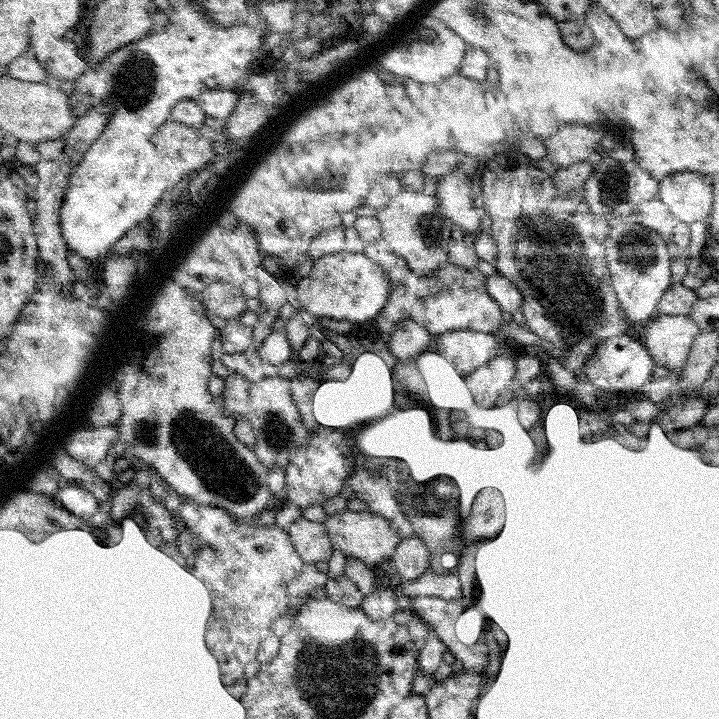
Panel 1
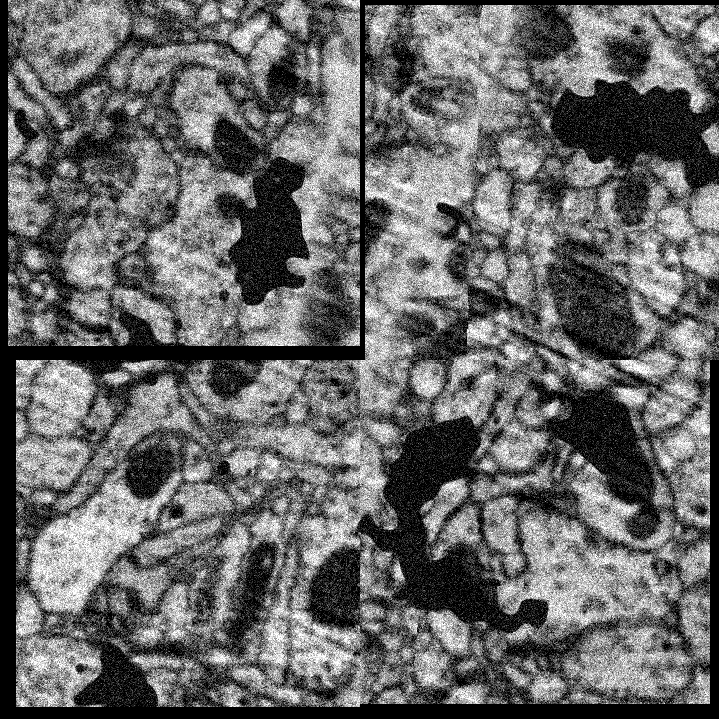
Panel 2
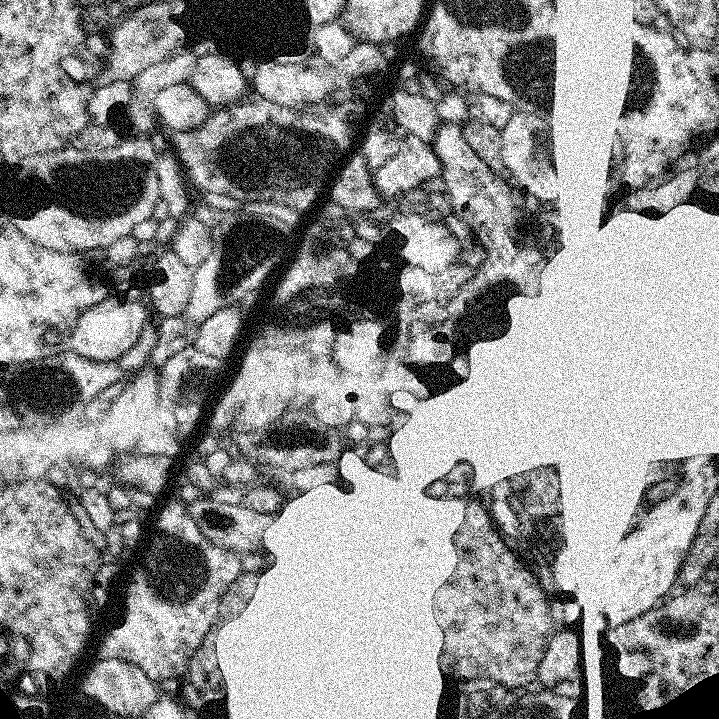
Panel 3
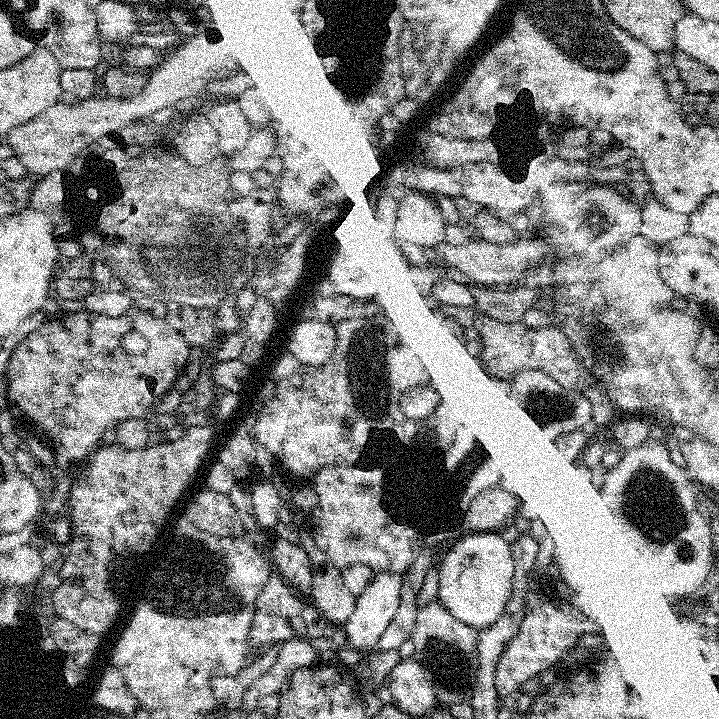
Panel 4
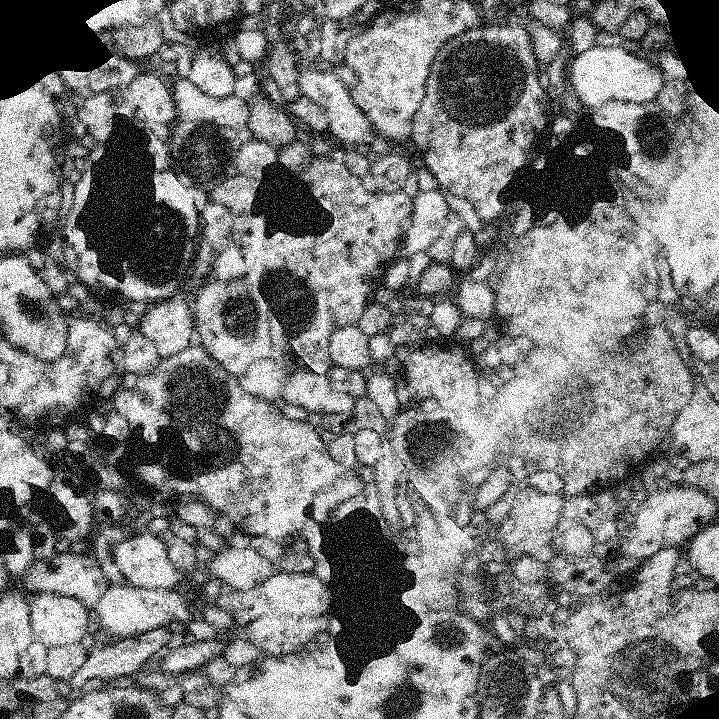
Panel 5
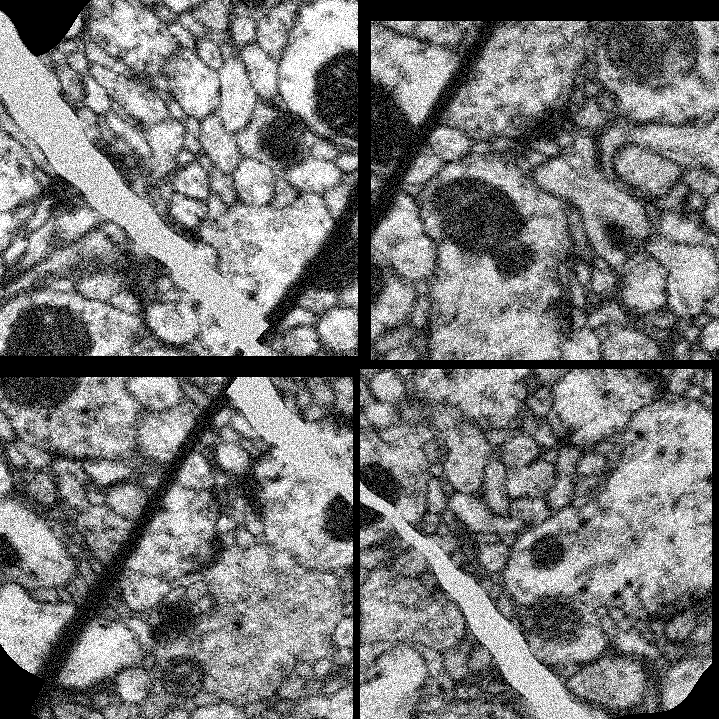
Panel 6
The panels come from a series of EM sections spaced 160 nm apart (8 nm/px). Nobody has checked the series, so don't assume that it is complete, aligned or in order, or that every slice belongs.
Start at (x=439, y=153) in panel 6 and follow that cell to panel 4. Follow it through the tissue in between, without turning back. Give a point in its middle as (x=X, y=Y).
(x=567, y=450)

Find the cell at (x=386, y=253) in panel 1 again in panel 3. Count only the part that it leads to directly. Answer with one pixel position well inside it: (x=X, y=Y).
(x=279, y=339)

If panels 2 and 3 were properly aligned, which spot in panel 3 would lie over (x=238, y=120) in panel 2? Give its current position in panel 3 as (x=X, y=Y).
(x=250, y=510)

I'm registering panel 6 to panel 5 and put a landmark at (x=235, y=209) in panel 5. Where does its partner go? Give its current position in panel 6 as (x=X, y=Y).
(x=318, y=194)

